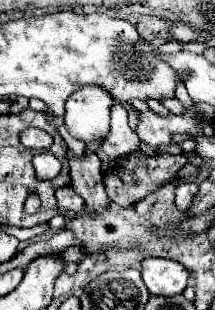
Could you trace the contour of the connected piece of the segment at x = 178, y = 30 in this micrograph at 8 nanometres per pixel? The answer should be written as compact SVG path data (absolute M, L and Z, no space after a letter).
M179 24L178 26L173 27L170 30L170 33L172 35L173 40L176 40L181 43L193 41L193 39L195 39L195 37L197 37L196 32L192 31L191 28L189 28L183 24Z

